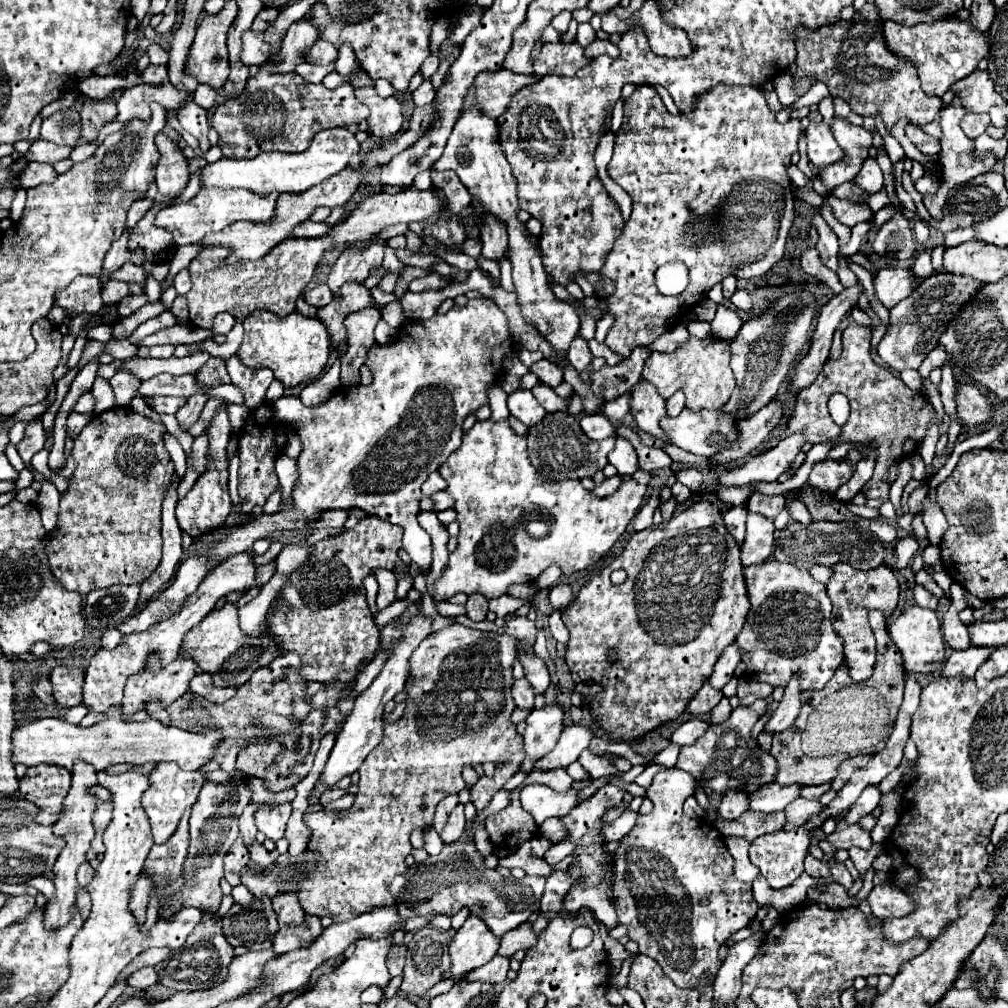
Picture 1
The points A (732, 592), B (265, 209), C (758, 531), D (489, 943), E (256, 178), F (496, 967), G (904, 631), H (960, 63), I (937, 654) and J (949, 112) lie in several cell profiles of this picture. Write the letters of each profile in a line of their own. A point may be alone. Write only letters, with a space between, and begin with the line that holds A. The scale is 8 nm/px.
A
B
C
D
E
F
G I
H
J

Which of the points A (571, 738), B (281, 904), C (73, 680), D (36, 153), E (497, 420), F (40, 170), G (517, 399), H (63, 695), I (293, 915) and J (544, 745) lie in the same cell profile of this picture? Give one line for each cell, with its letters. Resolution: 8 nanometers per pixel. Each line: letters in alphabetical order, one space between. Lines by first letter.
A
B I
C H
D
E
F
G
J

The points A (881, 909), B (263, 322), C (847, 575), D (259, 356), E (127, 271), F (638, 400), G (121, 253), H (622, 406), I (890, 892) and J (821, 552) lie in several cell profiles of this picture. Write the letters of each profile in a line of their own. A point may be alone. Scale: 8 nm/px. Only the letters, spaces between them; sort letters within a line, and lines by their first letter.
A I
B D
C
E
F
G
H
J

